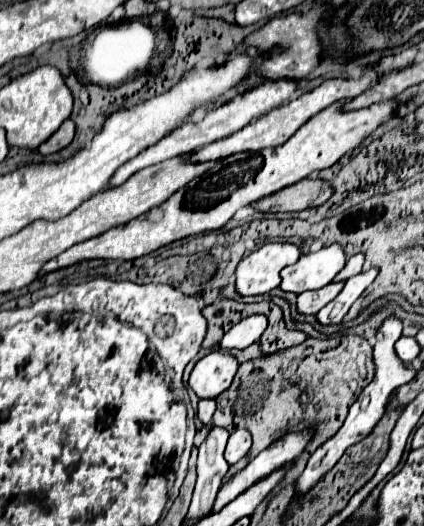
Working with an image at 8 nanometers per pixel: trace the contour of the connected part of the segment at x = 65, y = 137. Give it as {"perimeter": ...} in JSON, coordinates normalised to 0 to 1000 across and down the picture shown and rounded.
{"perimeter":[[[167,228],[149,232],[149,240],[120,255],[120,262],[111,262],[111,270],[101,270],[101,278],[87,281],[92,293],[125,293],[125,289],[139,289],[144,281],[153,281],[167,266],[172,266],[172,255],[177,255],[177,240]]]}

